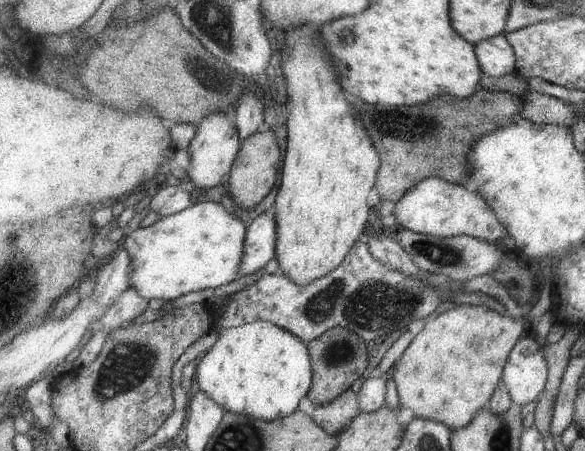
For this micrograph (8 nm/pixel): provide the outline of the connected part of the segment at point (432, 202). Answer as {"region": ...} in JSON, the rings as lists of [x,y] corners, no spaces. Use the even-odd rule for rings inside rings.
{"region":[[[435,176],[422,179],[409,188],[395,203],[392,213],[398,219],[398,228],[407,228],[418,234],[442,238],[468,235],[494,244],[509,237],[509,230],[480,193],[465,189],[463,184],[454,184]]]}

